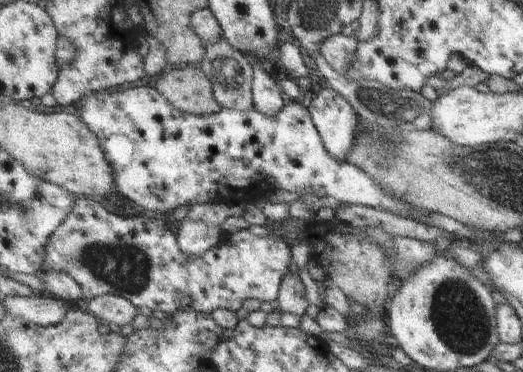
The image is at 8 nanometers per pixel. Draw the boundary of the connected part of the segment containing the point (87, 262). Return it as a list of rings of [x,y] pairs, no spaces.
[[[86,197],[78,198],[75,208],[50,237],[42,273],[62,272],[72,276],[82,287],[83,302],[102,295],[118,295],[128,299],[136,308],[160,310],[165,315],[182,310],[211,313],[218,309],[228,309],[238,312],[243,308],[242,302],[249,298],[276,305],[282,280],[290,272],[292,248],[282,239],[260,237],[242,229],[238,236],[225,236],[220,244],[208,249],[208,252],[186,256],[165,218],[158,219],[149,213],[123,218],[106,210],[100,199]]]

